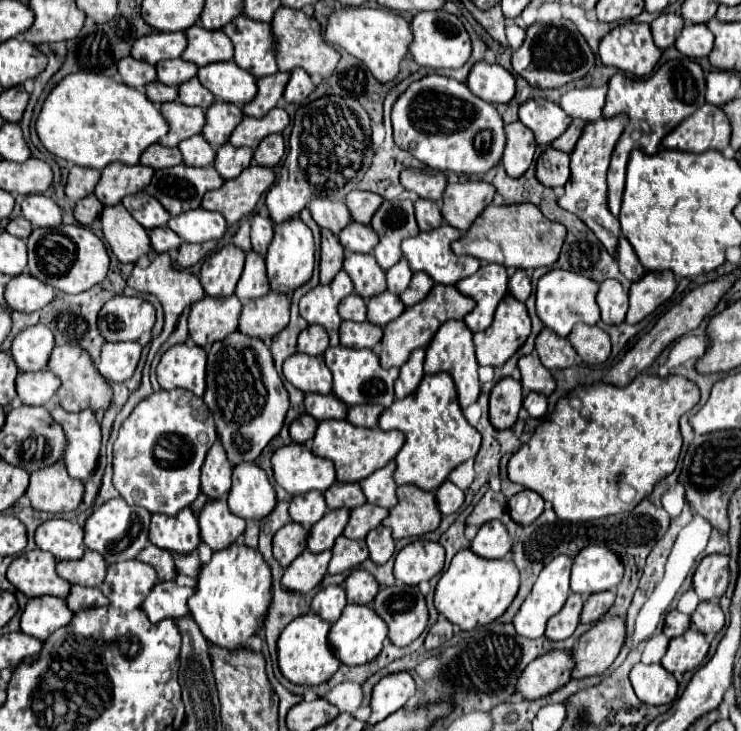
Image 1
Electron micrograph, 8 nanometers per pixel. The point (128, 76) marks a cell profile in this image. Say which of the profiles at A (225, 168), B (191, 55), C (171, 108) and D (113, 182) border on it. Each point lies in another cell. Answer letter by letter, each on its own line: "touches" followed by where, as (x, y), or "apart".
A: apart
B: apart
C: apart
D: apart

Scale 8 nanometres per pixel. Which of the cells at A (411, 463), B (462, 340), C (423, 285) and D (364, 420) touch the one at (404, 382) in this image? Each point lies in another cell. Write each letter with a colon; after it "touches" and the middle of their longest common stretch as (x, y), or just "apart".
A: touches (414, 391)
B: touches (424, 361)
C: apart
D: apart

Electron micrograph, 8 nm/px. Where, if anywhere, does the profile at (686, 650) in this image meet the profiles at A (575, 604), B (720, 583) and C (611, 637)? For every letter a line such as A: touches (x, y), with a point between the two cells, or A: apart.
A: apart
B: apart
C: apart

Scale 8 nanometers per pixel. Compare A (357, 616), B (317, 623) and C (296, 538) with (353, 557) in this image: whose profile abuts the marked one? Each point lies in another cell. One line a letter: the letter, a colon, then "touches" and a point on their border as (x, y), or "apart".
A: apart
B: apart
C: apart

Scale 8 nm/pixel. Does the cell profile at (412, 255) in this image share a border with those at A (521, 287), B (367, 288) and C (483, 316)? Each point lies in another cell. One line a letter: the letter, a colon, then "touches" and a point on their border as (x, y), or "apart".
A: apart
B: apart
C: touches (468, 275)

